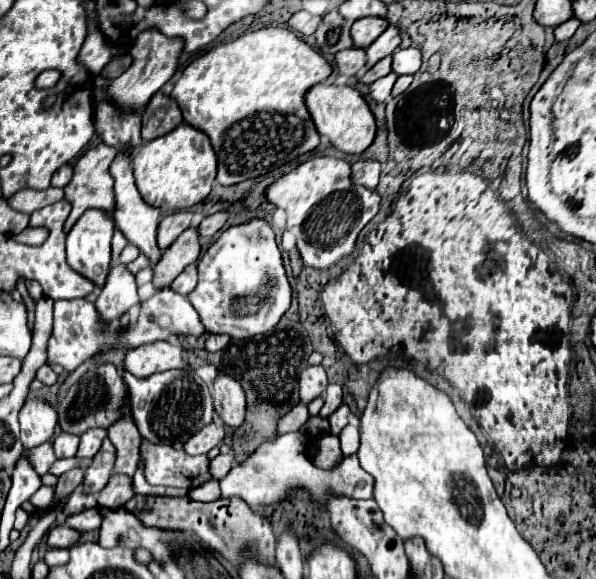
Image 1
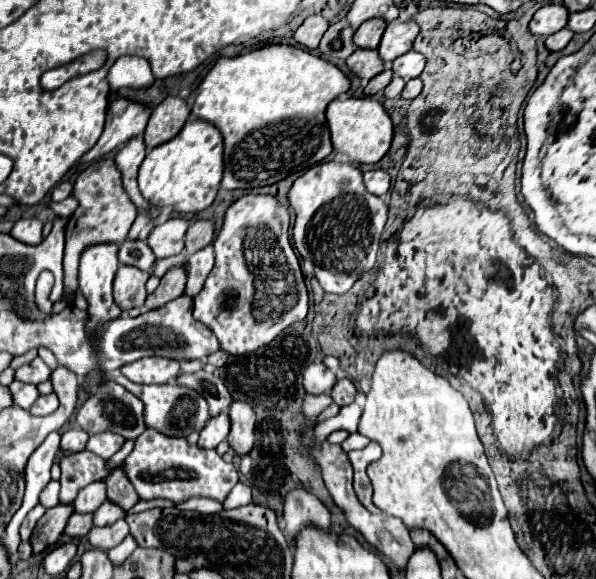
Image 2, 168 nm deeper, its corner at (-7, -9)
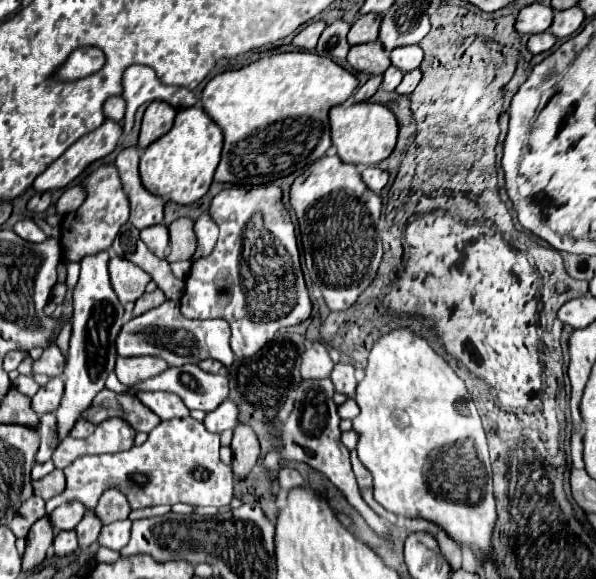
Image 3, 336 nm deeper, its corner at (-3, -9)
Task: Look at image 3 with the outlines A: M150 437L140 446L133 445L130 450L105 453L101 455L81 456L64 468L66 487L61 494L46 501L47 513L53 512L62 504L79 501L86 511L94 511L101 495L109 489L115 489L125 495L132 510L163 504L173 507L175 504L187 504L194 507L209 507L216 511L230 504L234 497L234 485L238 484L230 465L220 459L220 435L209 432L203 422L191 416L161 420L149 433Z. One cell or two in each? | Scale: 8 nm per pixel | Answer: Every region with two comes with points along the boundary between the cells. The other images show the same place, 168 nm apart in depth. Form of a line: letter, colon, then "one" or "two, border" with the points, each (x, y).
A: one

